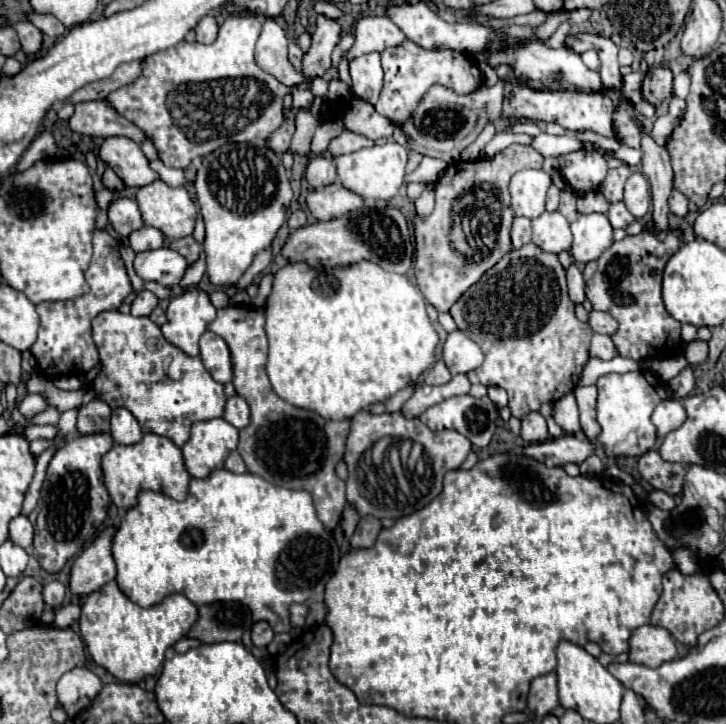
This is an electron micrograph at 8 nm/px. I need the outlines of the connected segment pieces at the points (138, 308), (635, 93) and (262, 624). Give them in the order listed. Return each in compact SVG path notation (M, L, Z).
M144 289L144 291L140 291L140 293L136 295L136 299L132 301L132 311L130 311L130 313L132 313L134 317L148 317L156 305L158 305L156 295Z
M632 71L630 75L624 77L624 85L622 85L622 95L630 101L630 103L640 103L642 101L642 73L640 71Z
M258 621L252 625L252 643L256 647L266 647L272 641L272 637L274 637L274 631L266 621Z

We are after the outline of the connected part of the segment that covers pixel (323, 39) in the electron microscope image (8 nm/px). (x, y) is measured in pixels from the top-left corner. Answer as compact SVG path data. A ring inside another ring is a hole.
M326 15L316 17L316 25L312 31L312 45L302 59L304 77L320 77L330 67L330 55L340 37L342 27L336 19L330 19Z

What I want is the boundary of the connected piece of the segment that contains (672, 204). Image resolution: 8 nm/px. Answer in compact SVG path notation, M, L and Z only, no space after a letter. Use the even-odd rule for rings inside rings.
M672 191L670 193L670 197L668 197L668 207L670 207L670 211L674 213L674 215L678 215L678 217L684 217L686 213L688 213L688 199L680 193L680 191Z

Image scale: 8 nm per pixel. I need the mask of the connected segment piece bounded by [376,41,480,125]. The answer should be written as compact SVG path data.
M412 41L382 51L382 67L384 67L384 87L376 103L376 109L396 125L402 125L402 121L410 117L414 105L418 105L422 93L426 93L430 85L436 83L446 85L456 93L472 93L474 89L480 87L480 69L474 65L472 59L468 59L466 53L450 49L426 51Z

